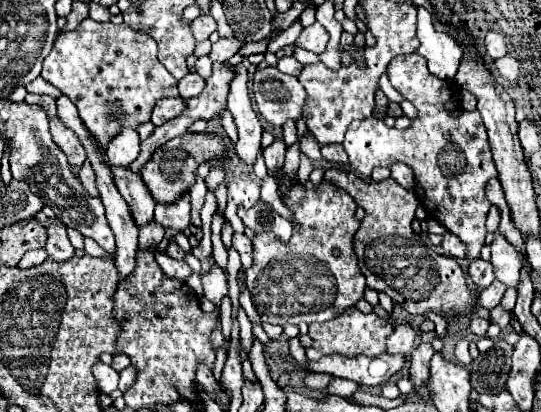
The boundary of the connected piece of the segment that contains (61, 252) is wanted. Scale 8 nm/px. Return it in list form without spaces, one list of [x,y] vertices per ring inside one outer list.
[[[38,213],[34,215],[34,219],[38,223],[44,223],[46,231],[48,231],[48,243],[46,243],[46,253],[52,261],[66,261],[66,259],[72,259],[74,257],[74,247],[72,243],[68,241],[68,235],[66,235],[66,227],[60,225],[58,221],[46,217],[44,213]]]

